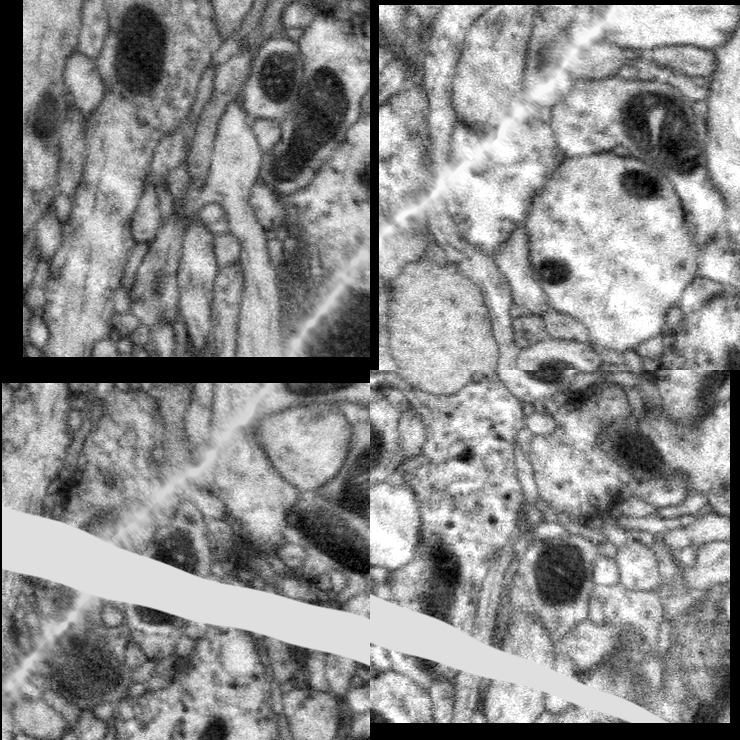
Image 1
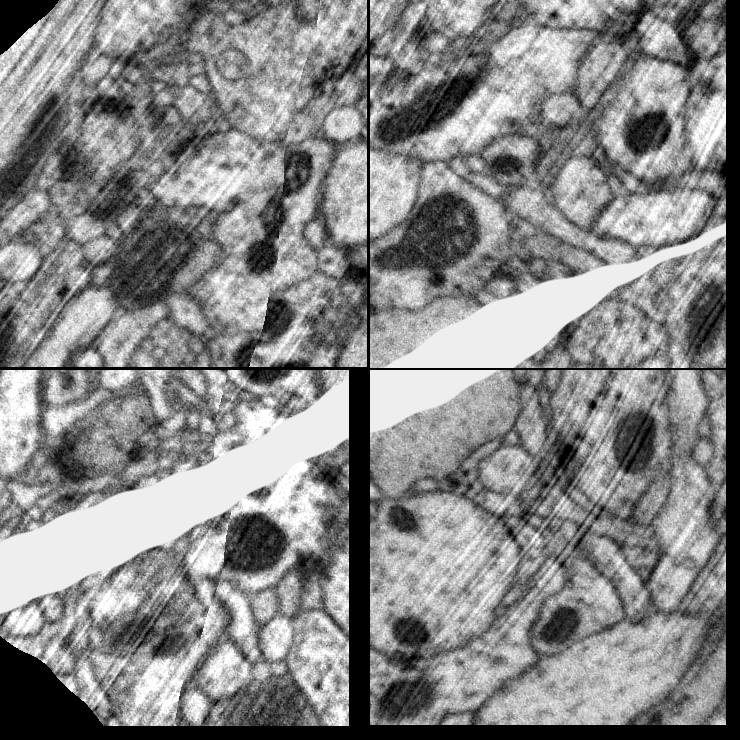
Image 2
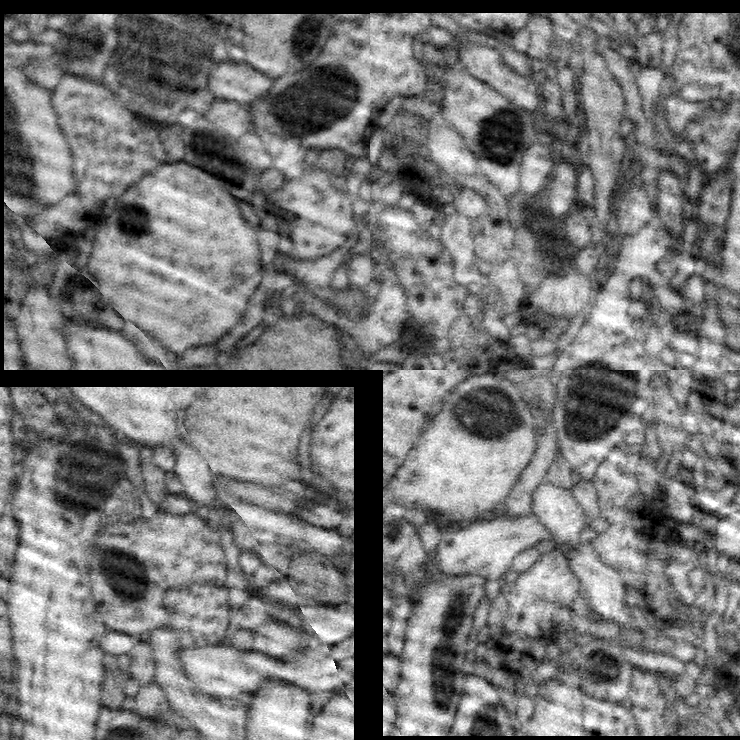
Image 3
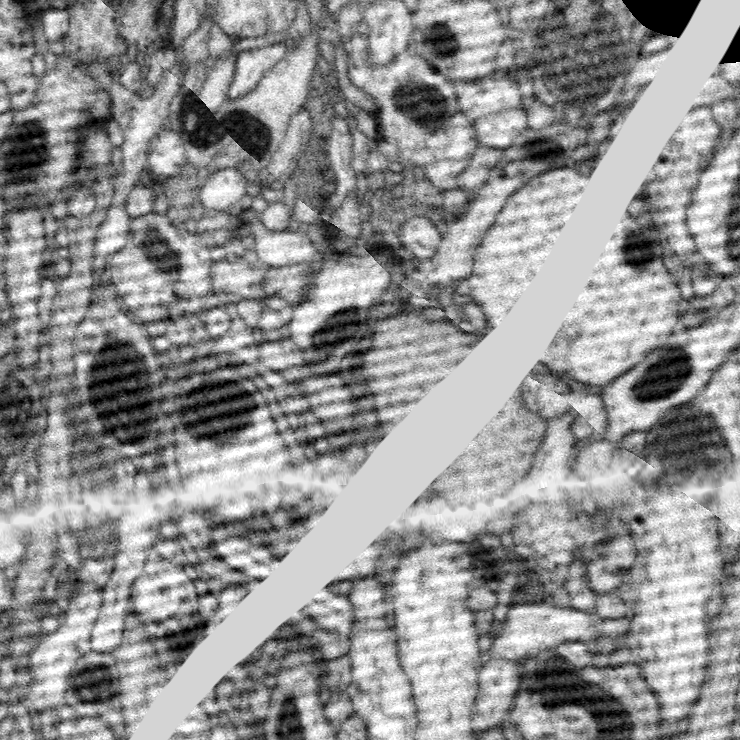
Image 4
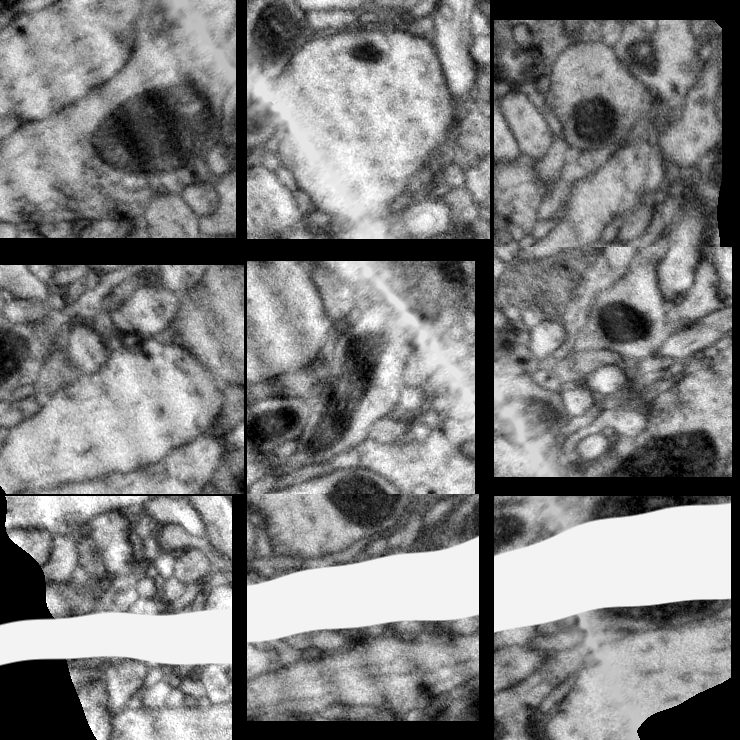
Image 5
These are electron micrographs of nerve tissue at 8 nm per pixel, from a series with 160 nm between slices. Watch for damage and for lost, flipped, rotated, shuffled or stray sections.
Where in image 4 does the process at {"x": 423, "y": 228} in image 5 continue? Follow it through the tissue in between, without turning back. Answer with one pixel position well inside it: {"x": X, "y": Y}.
{"x": 419, "y": 236}

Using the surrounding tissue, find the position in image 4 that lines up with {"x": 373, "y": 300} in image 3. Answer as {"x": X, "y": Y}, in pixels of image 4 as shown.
{"x": 327, "y": 275}

